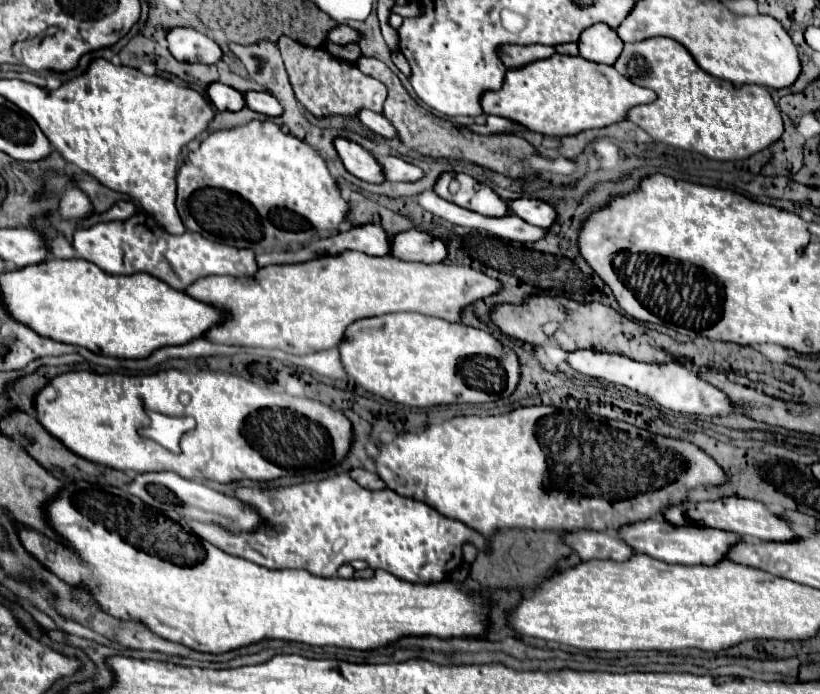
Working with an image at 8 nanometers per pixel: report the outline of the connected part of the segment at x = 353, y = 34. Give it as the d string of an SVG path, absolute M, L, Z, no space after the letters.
M337 26L327 34L327 40L333 44L349 44L349 42L359 42L359 32L351 26Z

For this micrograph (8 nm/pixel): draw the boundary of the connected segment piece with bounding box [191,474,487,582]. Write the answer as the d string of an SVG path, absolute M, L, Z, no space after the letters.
M349 474L287 486L281 488L281 492L237 488L233 496L255 504L269 524L277 524L277 532L261 528L261 532L253 532L253 536L229 536L229 532L221 532L221 528L213 528L213 524L197 522L191 522L191 528L223 552L271 570L303 568L315 576L337 576L339 566L363 560L369 568L387 570L407 582L435 582L447 578L453 568L459 568L463 562L463 542L469 540L481 550L479 544L487 540L469 526L441 516L423 502L401 498L389 488L379 492L365 490Z

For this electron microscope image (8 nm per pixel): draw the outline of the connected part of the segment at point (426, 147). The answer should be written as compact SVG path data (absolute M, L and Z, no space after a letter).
M361 56L357 62L359 62L359 68L361 68L363 74L377 78L379 82L383 82L387 86L389 96L385 100L385 112L383 114L397 126L399 138L405 144L409 144L411 148L415 148L419 154L431 156L431 158L453 158L453 160L473 162L477 166L505 174L509 178L527 178L531 174L531 170L525 166L525 158L537 154L537 150L527 140L523 140L521 136L515 136L515 134L499 134L499 136L483 136L481 134L479 136L465 126L455 126L449 120L437 118L437 116L433 116L431 112L423 110L419 104L413 102L409 92L403 88L401 80L389 70L387 64L383 64L381 60L375 60L375 58L365 58L365 56Z

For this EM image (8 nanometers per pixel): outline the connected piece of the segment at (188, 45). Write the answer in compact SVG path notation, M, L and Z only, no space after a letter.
M173 28L167 34L171 54L181 62L203 62L217 64L223 56L217 42L213 42L207 34L197 32L193 28Z

